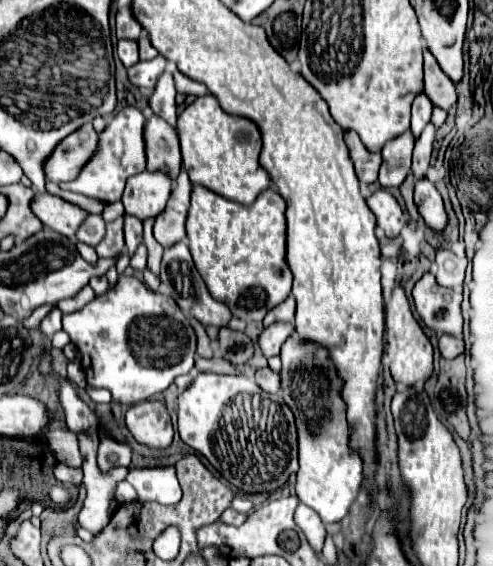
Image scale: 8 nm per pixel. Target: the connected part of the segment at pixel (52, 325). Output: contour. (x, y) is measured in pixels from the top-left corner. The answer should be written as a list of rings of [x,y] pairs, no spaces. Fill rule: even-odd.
[[[53,308],[53,312],[49,312],[49,316],[41,322],[41,334],[45,336],[45,338],[51,338],[55,332],[59,332],[61,330],[61,310],[59,308]]]

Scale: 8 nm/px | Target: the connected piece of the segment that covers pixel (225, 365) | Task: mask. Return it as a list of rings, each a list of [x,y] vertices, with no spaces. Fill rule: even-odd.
[[[215,356],[213,360],[197,360],[195,368],[197,368],[199,372],[223,372],[223,374],[233,374],[233,372],[237,372],[227,360],[217,358],[217,356]]]

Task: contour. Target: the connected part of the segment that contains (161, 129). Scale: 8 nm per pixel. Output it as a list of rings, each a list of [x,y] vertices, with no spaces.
[[[153,114],[145,122],[143,136],[147,152],[147,170],[165,170],[175,180],[181,168],[181,150],[175,128]]]

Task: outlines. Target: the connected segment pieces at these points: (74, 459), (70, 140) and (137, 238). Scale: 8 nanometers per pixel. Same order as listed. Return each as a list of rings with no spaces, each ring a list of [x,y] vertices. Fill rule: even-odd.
[[[51,430],[45,434],[45,440],[50,450],[55,454],[59,462],[65,462],[69,466],[81,466],[83,458],[79,454],[77,436],[69,430]]]
[[[93,124],[81,126],[77,132],[69,134],[45,162],[47,178],[77,178],[83,166],[99,150],[99,134]]]
[[[131,214],[123,216],[123,218],[125,218],[125,246],[127,246],[129,256],[133,256],[133,252],[141,244],[141,234],[143,234],[141,220],[135,218],[135,216],[131,216]]]

